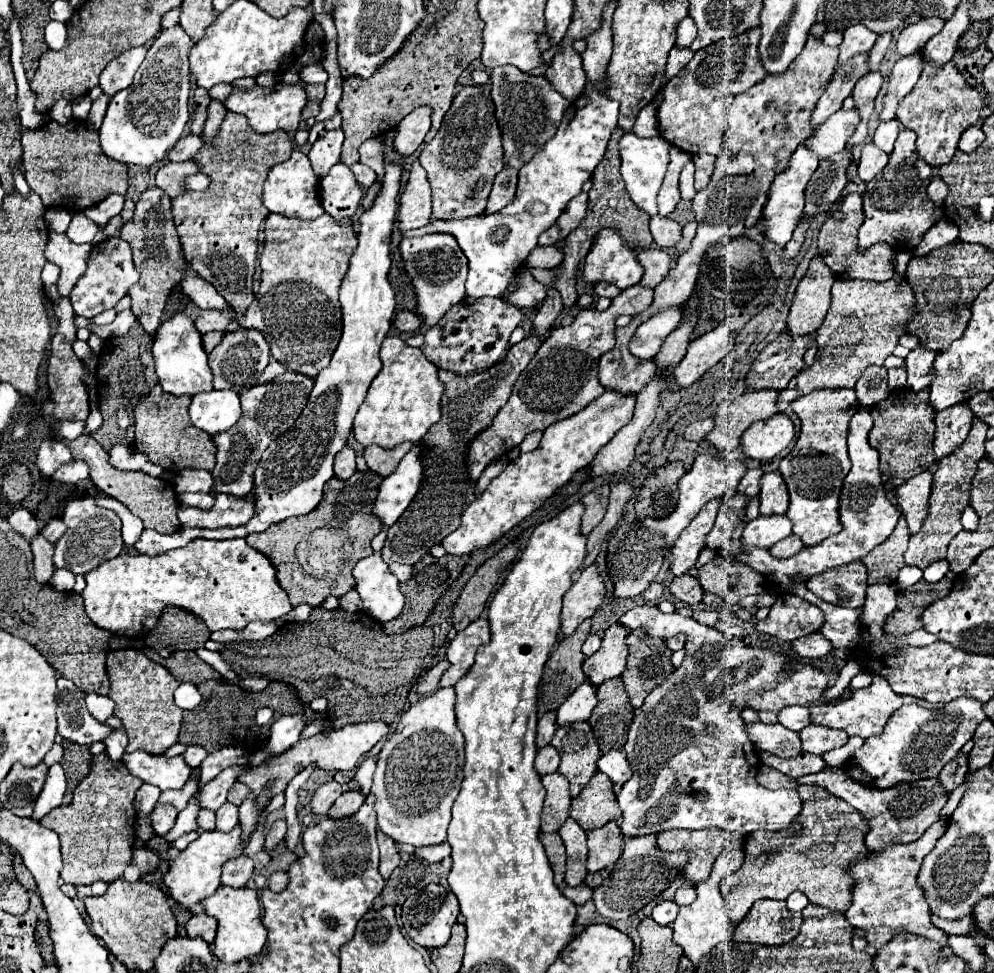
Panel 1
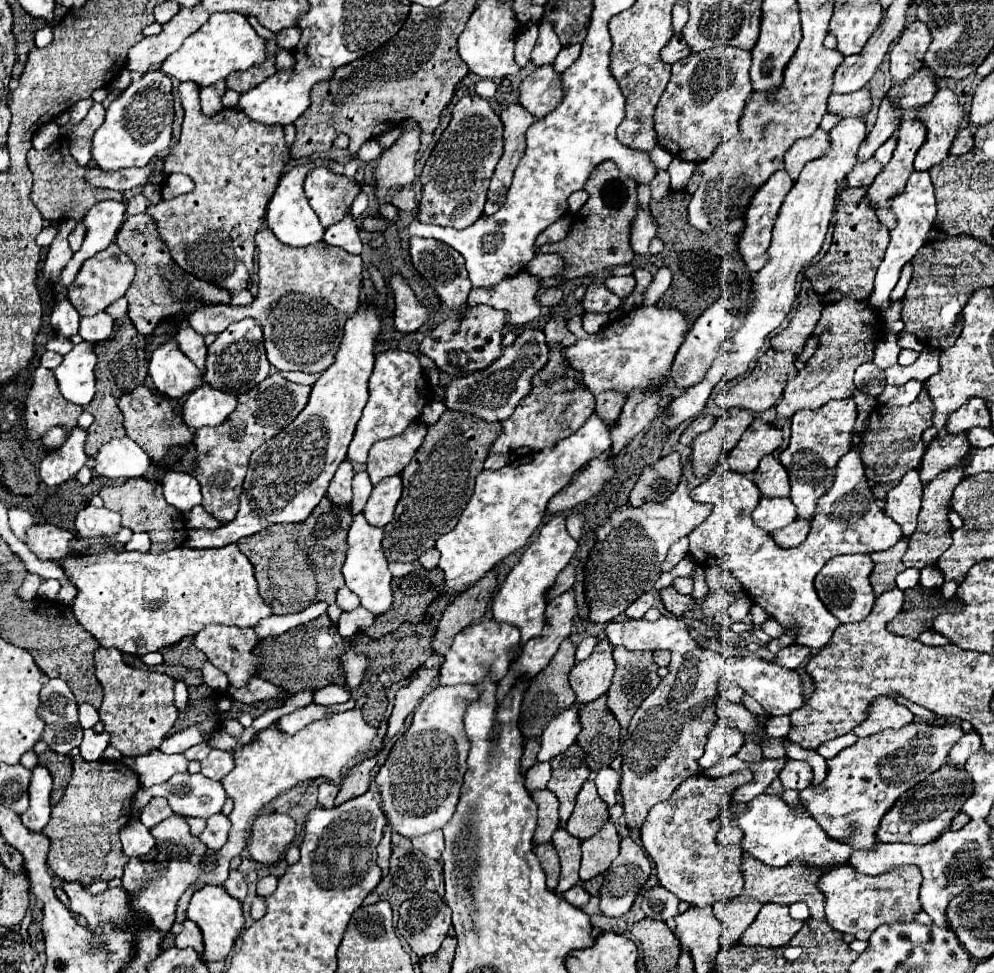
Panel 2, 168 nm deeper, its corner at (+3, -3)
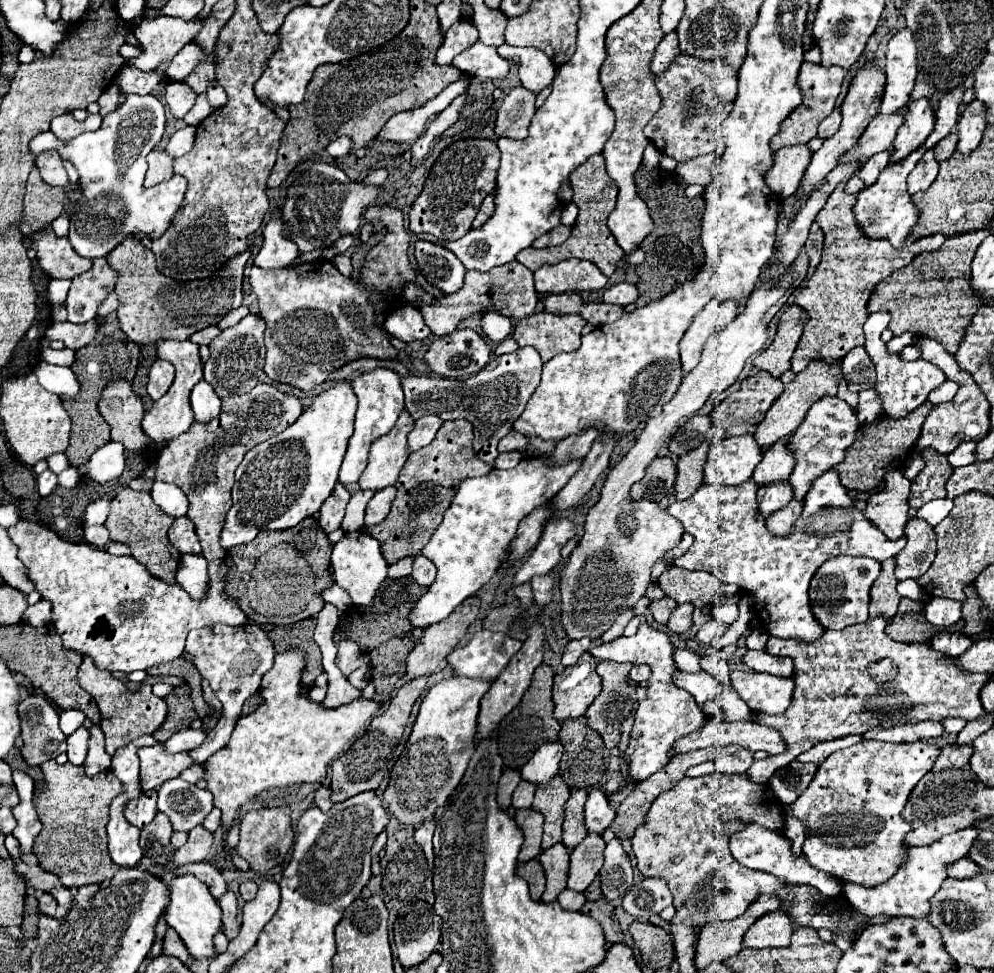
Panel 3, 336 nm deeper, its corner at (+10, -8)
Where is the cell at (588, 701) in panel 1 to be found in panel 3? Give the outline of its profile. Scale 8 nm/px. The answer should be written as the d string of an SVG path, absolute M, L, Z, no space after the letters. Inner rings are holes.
M546 743L534 753L534 757L522 767L520 775L532 785L548 785L558 775L558 763L562 757L562 743Z

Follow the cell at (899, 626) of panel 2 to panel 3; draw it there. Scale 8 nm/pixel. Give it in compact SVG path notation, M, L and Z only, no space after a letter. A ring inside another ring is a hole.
M902 599L896 617L886 625L886 633L902 643L930 643L940 627L934 627L924 617L924 603Z

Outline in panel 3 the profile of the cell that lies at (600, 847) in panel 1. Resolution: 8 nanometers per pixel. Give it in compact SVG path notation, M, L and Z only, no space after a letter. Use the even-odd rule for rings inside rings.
M594 833L586 835L586 839L570 853L570 875L568 889L584 891L598 875L604 863L604 845L606 841Z

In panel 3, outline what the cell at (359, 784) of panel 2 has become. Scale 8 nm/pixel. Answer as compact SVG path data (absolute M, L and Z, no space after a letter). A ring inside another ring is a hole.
M418 677L418 679L408 681L406 685L402 685L398 689L398 693L390 699L388 709L382 715L376 715L372 719L372 723L368 725L366 733L360 739L356 739L352 743L352 747L332 763L332 785L330 785L332 803L340 803L340 801L346 801L346 799L362 793L362 791L370 791L370 789L380 787L382 779L390 773L390 769L394 765L394 755L392 753L402 739L402 733L406 729L412 705L416 703L416 699L426 689L426 681L428 681L428 677Z

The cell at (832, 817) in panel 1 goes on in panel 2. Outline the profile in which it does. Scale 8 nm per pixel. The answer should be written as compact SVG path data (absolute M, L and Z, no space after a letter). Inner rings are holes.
M743 852L741 856L741 872L743 872L743 892L741 896L729 900L727 904L717 902L713 904L713 912L719 918L723 932L721 932L721 948L731 948L739 936L745 932L745 928L755 920L757 912L761 910L763 904L767 902L777 902L777 904L793 904L797 900L805 902L811 910L811 918L815 920L825 920L825 894L821 894L821 890L817 888L819 876L823 876L821 868L807 868L805 864L801 864L801 860L789 862L787 866L775 868L775 866L767 866L757 858L751 858L749 852Z

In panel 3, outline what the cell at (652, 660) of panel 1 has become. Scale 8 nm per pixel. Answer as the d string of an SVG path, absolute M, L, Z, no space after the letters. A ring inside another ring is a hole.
M600 661L596 665L596 673L602 679L602 691L600 695L594 699L594 703L588 707L586 711L586 721L588 727L594 729L596 733L602 735L604 747L606 749L614 749L618 739L620 739L620 727L624 723L624 719L632 713L632 703L636 701L636 689L628 683L628 673L630 673L632 665L630 663L612 663L612 661Z

